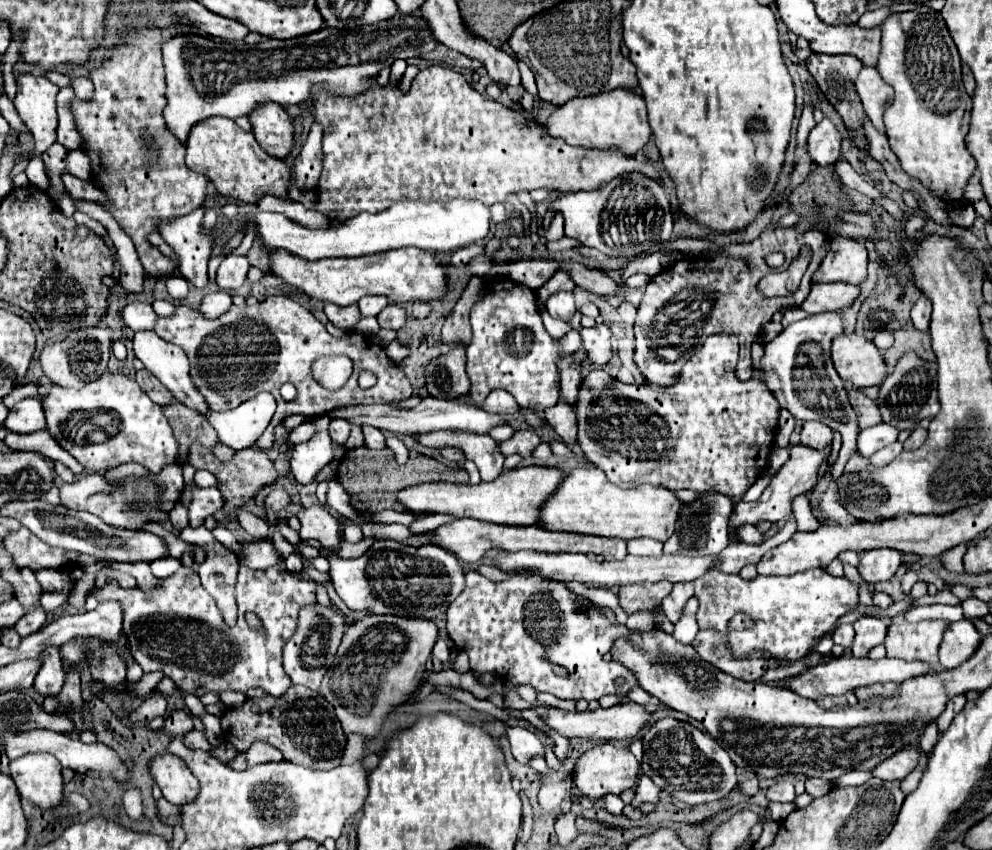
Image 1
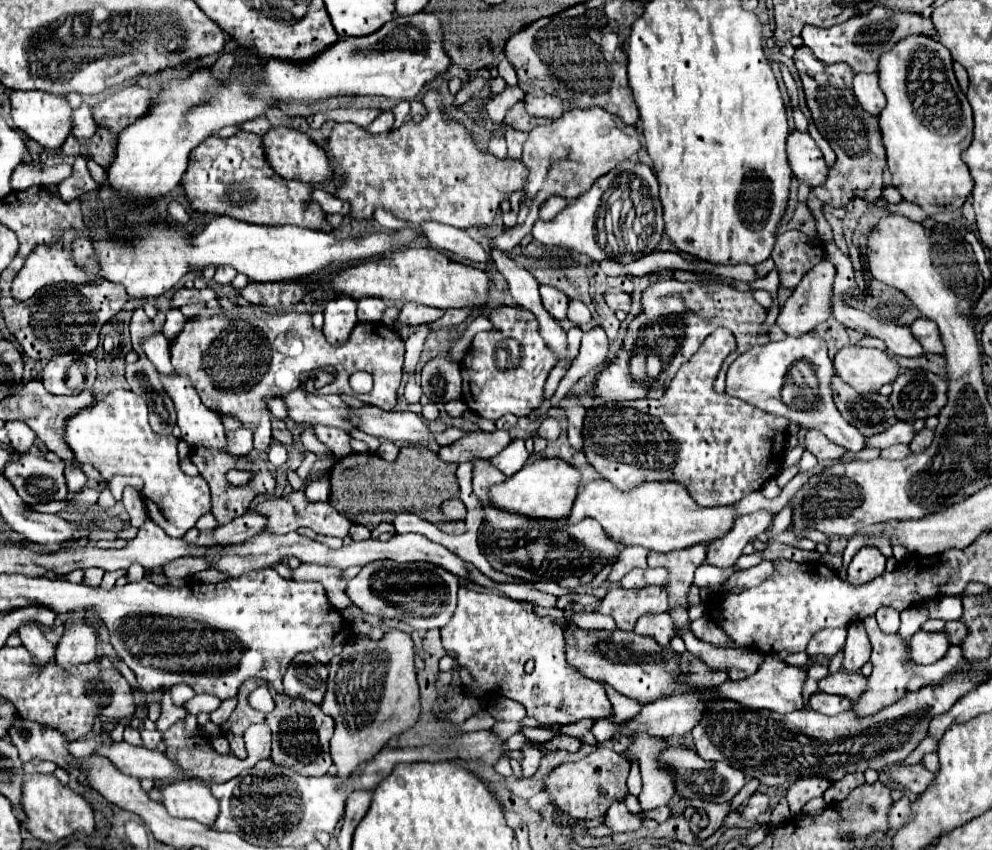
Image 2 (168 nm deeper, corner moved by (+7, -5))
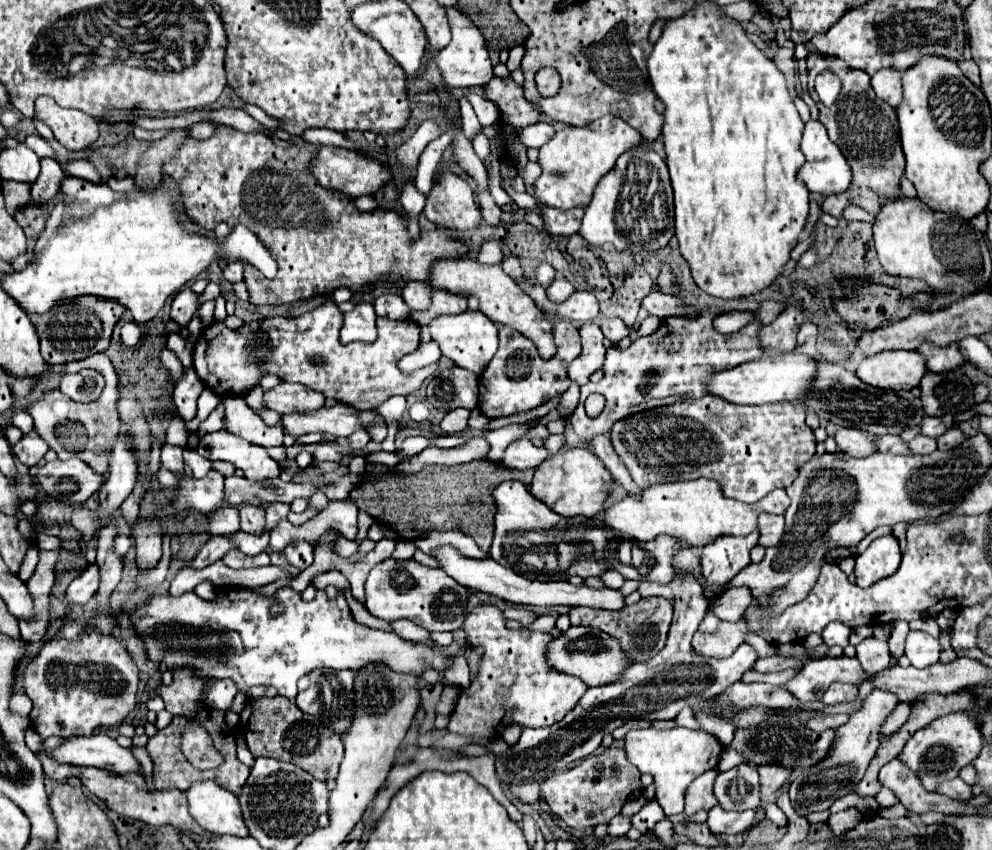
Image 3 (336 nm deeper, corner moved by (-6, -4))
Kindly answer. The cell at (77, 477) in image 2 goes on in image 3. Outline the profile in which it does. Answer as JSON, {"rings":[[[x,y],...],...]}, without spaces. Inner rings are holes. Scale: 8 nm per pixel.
{"rings":[[[96,354],[96,356],[88,356],[83,360],[68,362],[63,364],[63,367],[69,373],[76,373],[87,368],[100,372],[106,380],[106,386],[104,386],[104,392],[100,394],[100,398],[96,402],[80,404],[80,402],[68,400],[60,390],[46,390],[40,400],[36,400],[34,404],[30,404],[26,408],[26,412],[34,418],[34,428],[38,430],[38,434],[42,434],[42,438],[50,444],[52,444],[52,436],[80,436],[82,440],[78,440],[78,444],[74,444],[74,440],[72,442],[62,440],[58,452],[78,456],[88,466],[92,466],[94,472],[106,474],[108,458],[104,452],[108,448],[108,442],[116,438],[116,432],[120,432],[120,414],[116,408],[118,406],[118,374],[116,374],[112,362],[106,358],[106,354]]]}

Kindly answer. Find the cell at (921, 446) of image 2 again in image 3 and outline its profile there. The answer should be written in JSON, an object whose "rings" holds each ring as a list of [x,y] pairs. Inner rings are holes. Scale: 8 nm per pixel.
{"rings":[[[948,428],[942,436],[936,438],[936,442],[938,442],[938,450],[954,448],[954,446],[958,446],[962,440],[964,440],[964,434],[962,434],[962,430],[958,430],[958,428]]]}

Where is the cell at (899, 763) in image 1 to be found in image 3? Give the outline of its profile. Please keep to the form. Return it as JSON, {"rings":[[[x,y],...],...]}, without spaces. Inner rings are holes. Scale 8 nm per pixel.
{"rings":[[[956,778],[956,780],[946,780],[944,784],[940,784],[940,786],[936,788],[936,792],[946,794],[946,796],[950,796],[950,798],[954,798],[954,800],[968,800],[968,798],[972,798],[972,786],[968,786],[968,784],[962,782],[960,778]]]}

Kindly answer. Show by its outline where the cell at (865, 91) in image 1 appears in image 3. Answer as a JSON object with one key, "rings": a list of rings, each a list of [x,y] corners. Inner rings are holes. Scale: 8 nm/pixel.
{"rings":[[[882,68],[872,76],[872,88],[880,100],[896,108],[902,100],[902,84],[900,84],[902,72],[894,68]]]}

